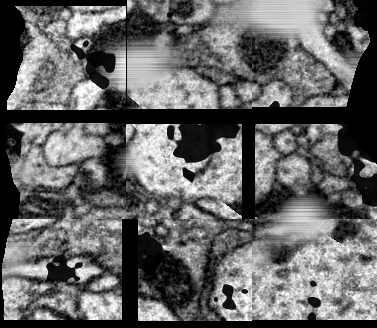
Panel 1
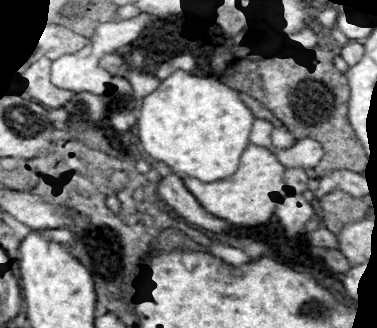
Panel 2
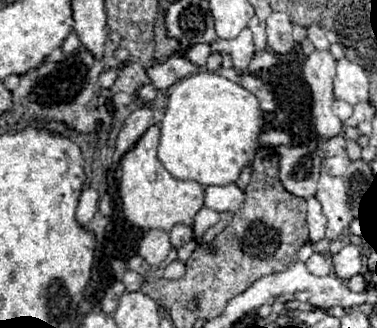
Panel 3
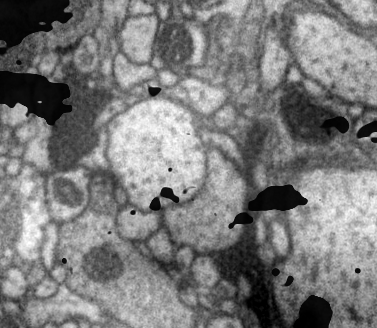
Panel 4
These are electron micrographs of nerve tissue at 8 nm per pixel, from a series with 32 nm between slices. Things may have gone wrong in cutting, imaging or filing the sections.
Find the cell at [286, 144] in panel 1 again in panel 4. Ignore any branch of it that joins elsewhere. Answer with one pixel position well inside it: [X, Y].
[184, 254]

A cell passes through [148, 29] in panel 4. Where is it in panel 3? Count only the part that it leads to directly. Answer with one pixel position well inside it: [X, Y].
[229, 7]

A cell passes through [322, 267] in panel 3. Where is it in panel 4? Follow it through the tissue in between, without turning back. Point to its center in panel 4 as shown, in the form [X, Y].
[47, 287]

